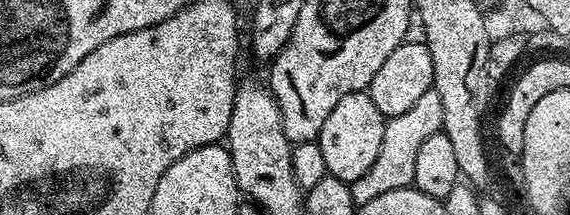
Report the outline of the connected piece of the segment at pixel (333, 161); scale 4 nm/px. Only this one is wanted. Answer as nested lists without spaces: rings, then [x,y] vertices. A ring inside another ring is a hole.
[[[368,92],[343,95],[343,99],[335,103],[331,115],[327,115],[327,120],[323,123],[323,131],[319,131],[316,139],[317,146],[323,151],[323,160],[327,162],[329,176],[348,182],[362,177],[379,155],[386,120],[379,107],[371,103]]]

